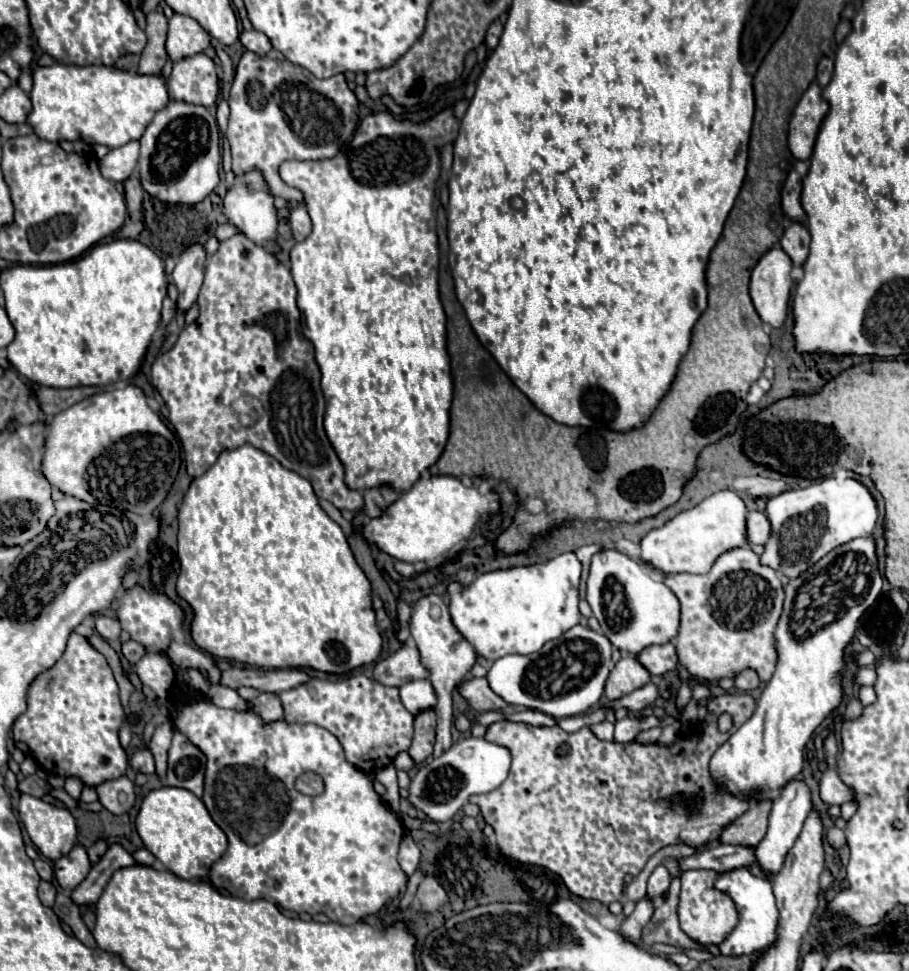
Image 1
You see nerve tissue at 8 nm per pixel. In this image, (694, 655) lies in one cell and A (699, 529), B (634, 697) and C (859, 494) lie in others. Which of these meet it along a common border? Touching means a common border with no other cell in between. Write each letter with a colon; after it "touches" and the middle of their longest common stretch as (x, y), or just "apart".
A: touches (711, 566)
B: apart
C: touches (769, 567)

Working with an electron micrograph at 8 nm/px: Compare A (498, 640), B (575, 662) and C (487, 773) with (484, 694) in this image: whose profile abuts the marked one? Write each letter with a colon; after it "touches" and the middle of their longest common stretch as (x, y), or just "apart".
A: apart
B: touches (495, 692)
C: apart

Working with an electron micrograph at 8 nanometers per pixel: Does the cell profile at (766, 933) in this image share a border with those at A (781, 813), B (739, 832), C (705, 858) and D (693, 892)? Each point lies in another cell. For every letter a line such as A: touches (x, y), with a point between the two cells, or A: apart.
A: touches (766, 879)
B: apart
C: touches (733, 868)
D: touches (732, 902)

